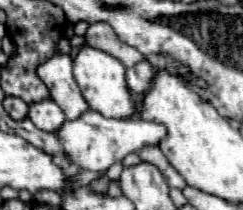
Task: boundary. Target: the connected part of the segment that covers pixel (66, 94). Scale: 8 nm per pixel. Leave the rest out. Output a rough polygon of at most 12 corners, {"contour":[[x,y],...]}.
{"contour":[[58,51],[36,67],[68,119],[88,109],[72,75],[70,55]]}

